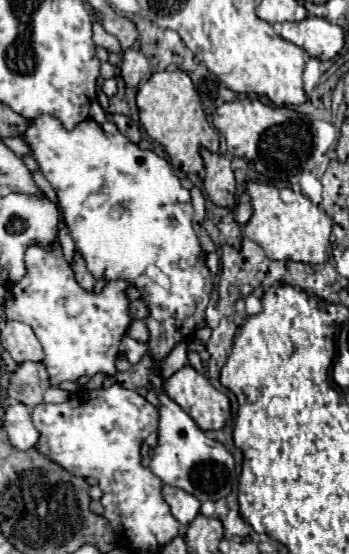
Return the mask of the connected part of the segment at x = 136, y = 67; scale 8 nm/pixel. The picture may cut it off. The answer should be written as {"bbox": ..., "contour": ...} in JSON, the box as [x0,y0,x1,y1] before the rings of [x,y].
{"bbox":[120,48,150,88],"contour":[[[130,48],[122,56],[120,70],[122,70],[122,78],[124,78],[126,86],[134,88],[134,86],[140,84],[144,74],[150,70],[150,64],[148,64],[146,56],[138,48]]]}

